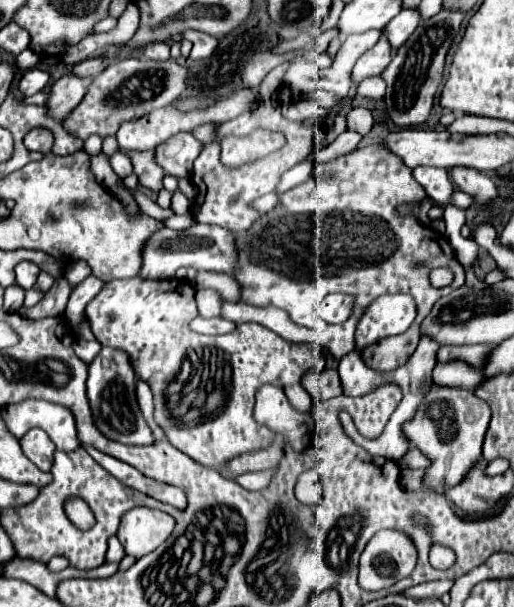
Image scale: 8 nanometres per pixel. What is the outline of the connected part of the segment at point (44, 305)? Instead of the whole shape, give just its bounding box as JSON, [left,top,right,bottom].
[19,278,71,320]

